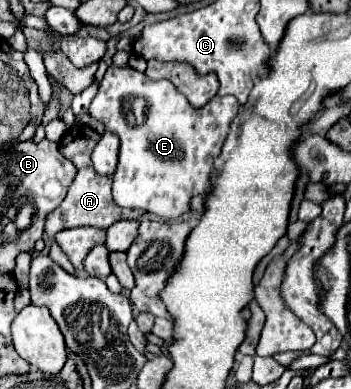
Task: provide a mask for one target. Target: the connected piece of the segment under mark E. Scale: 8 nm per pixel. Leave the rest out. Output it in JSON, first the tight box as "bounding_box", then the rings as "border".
{"bounding_box":[88,65,240,219],"border":[[[110,65],[106,69],[104,79],[98,85],[98,93],[92,99],[88,113],[100,123],[104,123],[106,131],[120,137],[120,161],[112,185],[114,201],[120,207],[140,207],[164,219],[176,219],[182,213],[190,211],[190,199],[196,195],[204,195],[212,189],[210,175],[214,159],[220,155],[220,149],[228,137],[228,129],[238,111],[240,105],[232,95],[216,95],[204,107],[194,109],[168,79],[152,81],[132,67]]]}

